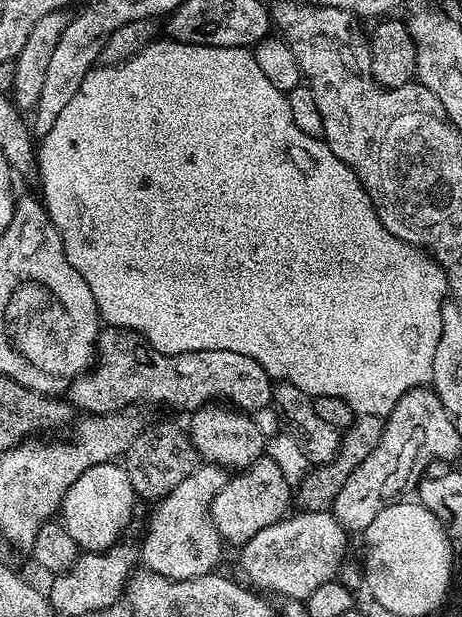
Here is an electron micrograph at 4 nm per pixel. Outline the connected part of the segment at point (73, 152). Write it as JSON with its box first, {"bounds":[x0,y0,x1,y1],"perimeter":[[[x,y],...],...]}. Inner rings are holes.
{"bounds":[37,40,445,416],"perimeter":[[[170,40],[159,41],[148,41],[139,53],[122,65],[100,67],[87,74],[81,88],[77,88],[77,96],[67,98],[62,103],[64,106],[60,108],[59,115],[56,116],[55,123],[51,126],[51,131],[44,136],[43,142],[41,138],[37,146],[37,174],[38,177],[43,177],[41,202],[46,207],[51,223],[55,225],[63,240],[63,251],[69,264],[73,264],[73,268],[77,268],[77,272],[81,272],[85,284],[89,284],[89,292],[93,292],[93,300],[99,305],[100,319],[111,328],[134,330],[135,333],[145,338],[150,346],[157,348],[163,354],[184,354],[190,350],[241,352],[241,356],[249,356],[253,360],[257,360],[257,364],[261,364],[261,368],[265,368],[265,372],[270,374],[272,379],[291,383],[298,389],[303,389],[310,396],[316,398],[340,397],[345,404],[351,406],[356,415],[386,416],[390,414],[391,409],[397,404],[397,400],[401,400],[401,396],[405,392],[431,381],[433,356],[437,352],[437,340],[439,332],[443,328],[439,312],[445,301],[445,275],[440,270],[438,262],[428,257],[418,246],[411,246],[408,242],[389,240],[387,229],[379,224],[379,217],[375,215],[375,207],[371,204],[371,197],[367,195],[365,188],[357,180],[357,176],[328,148],[322,137],[315,135],[314,138],[311,135],[314,133],[308,132],[304,127],[295,123],[286,93],[273,88],[273,84],[269,84],[269,80],[265,80],[265,72],[261,72],[261,68],[257,68],[257,60],[248,49],[217,50],[200,48],[197,44],[185,44]]]}

